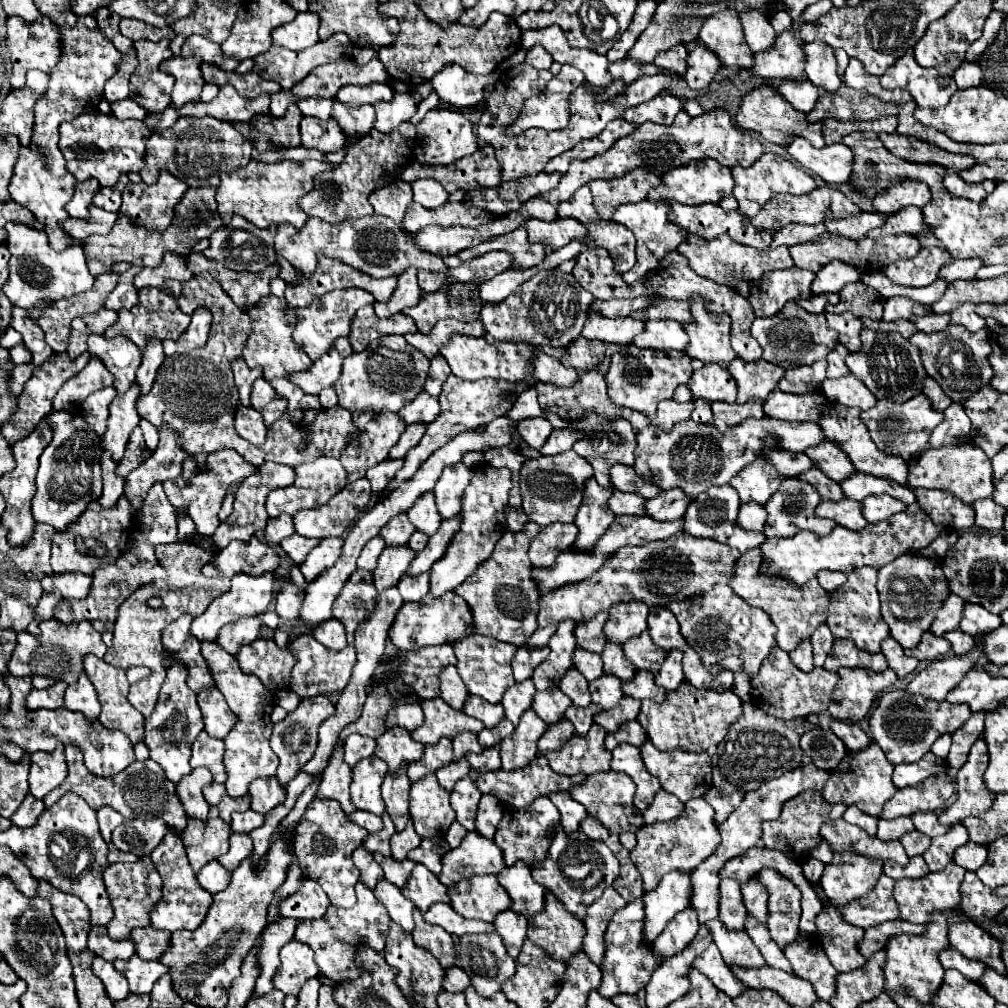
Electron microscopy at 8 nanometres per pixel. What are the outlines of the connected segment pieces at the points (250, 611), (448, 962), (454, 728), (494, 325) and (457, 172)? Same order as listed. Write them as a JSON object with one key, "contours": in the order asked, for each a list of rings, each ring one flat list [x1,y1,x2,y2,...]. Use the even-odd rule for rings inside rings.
{"contours":[[[239,573,231,579,231,589,227,593,223,593,221,597,217,597,209,607,207,611,201,615,201,617,195,617,193,619,193,625,191,625,191,635,195,635,199,641,215,641,215,637,219,635,219,629,225,625,225,623,231,623,231,621,237,621,239,617,251,617,251,615,261,615,271,599,273,599,273,585,277,581,277,575,275,573,263,573,259,577,255,575,247,575,247,573]],[[415,909,415,929,413,929,413,941,415,945,427,949,445,969,457,965,457,951,455,951,455,941,451,933,445,929,439,929,439,925,427,923,421,913]],[[441,697,423,701,421,707,425,713,425,721,421,727,417,727,411,733,411,737,423,745,435,745,435,743,439,743,441,737,453,739,455,735,459,735,463,731,477,735,485,729,485,725,481,721,475,721,475,717,469,717,463,711,451,709,451,705,447,705]],[[539,271,533,279,519,285,515,293,511,293,501,303,483,305,481,321,487,329,485,339,489,343,495,341,511,341,511,343,527,343,527,345,551,345,551,347,567,347,575,337,581,335,581,329,587,321,587,309,591,305,591,293,587,293,571,273,555,271]],[[479,147,473,155,459,159,455,165,421,165,413,161,405,173,403,181,413,183,417,179,435,179,439,181,449,193,457,189,487,189,501,183,499,179,501,165,495,159,491,147]]]}

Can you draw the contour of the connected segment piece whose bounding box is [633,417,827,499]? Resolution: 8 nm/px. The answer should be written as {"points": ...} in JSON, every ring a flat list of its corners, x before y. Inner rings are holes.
{"points":[[691,419,681,421,671,431,661,431,655,427,645,427,637,431,637,449,635,449,635,469,645,481,653,481,661,489,675,489,681,487,689,497,697,497,705,493,709,487,727,485,739,469,753,463,755,457,761,453,761,445,769,433,779,437,781,449,791,451,805,451,807,447,815,447,825,443,823,431,817,423,789,423,779,419,749,419,739,423,727,433,719,433,713,425,695,423]]}

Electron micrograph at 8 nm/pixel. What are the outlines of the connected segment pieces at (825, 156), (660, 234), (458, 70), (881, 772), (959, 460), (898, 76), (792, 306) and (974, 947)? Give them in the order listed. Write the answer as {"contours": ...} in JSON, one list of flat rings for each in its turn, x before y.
{"contours":[[[793,137,791,145,785,145,789,155,801,163,805,169,813,171,827,183,847,183,851,177,851,149,843,143,825,145,823,149,815,149,803,137]],[[641,201,641,203,627,203,627,205,619,205,619,209,613,213,611,217,613,221,625,225,629,231,633,231,635,239,637,239,637,263,631,271,627,271,623,275,623,279,631,285,635,281,639,281,645,273,649,273,651,269,655,269,655,265,659,265,659,261,671,251,677,249,685,239,687,239,687,231,679,229,679,225,671,223,667,219,667,203,651,203,651,201]],[[519,49,519,53,513,53,507,61,503,61,503,65,499,65,499,69,495,69,495,75,487,75,487,77,471,75,459,65,447,65,447,69,443,69,431,79,431,85,441,101,451,103,453,107,459,109,475,107,483,99,483,87,487,83,497,81,499,75,509,67,523,63,523,59,525,59,525,51]],[[871,743,867,749,863,749,857,755,853,755,853,753,845,755,841,765,831,771,829,781,825,785,825,791,823,791,823,797,825,797,827,803,833,803,833,805,835,803,857,805,863,813,867,813,871,817,879,817,879,813,883,811,883,805,897,791,897,787,891,781,891,773,893,773,893,765,885,759,879,745]],[[947,445,943,449,931,449,923,453,917,461,907,459,909,465,909,487,925,487,925,489,943,489,951,495,959,497,967,505,973,505,977,499,991,497,995,491,991,461,977,445]],[[903,55,899,57,899,61,895,65,891,65,891,69,885,71,885,75,881,75,881,85,883,89,903,89,907,91,913,101,917,103,917,107,939,107,939,105,947,105,947,101,951,99,951,95,957,91,957,85,953,81,953,77,941,77,935,69,923,69,913,55]],[[787,301,775,317,755,319,751,333,763,347,763,359,781,365,811,365,813,361,825,359,827,353,831,353,831,349,839,343,839,335,833,329,827,329,825,313,807,313,793,301]],[[953,917,951,927,949,927,949,941,965,957,983,961,987,967,995,969,997,973,1007,975,1007,969,1005,969,1003,959,1001,959,1003,943,999,939,991,937,979,925,975,925,971,921,965,921,965,919]]]}

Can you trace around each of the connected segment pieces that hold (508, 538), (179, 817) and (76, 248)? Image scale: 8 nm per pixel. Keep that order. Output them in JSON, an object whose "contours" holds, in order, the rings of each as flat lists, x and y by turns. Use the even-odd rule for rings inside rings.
{"contours":[[[527,521,521,531,505,531,505,535,497,541,493,555,479,565,479,569,455,589,471,607,475,631,479,635,491,635,499,641,511,643,519,639,519,623,525,627,533,627,537,623,539,611,539,585,531,581,531,561,527,557,527,549,531,539,539,533,539,525],[519,607,521,613,519,613]],[[73,745,65,747,65,759,69,765,69,775,63,781,63,785,53,789,43,799,45,807,55,805,59,801,59,797,63,797,67,791,71,791,71,793,77,793,79,797,83,797,91,809,99,809,101,805,107,803,113,809,117,809,125,819,135,819,135,817,163,819,167,823,167,827,175,833,183,833,183,829,187,827,187,815,183,813,183,807,179,803,179,797,175,793,175,785,171,781,167,781,163,767,159,763,155,763,151,759,135,761,123,773,117,773,115,777,95,777,83,765,83,755,77,747,73,747]],[[7,223,7,231,9,231,7,247,11,259,9,259,9,279,3,285,3,293,9,297,13,305,31,311,41,305,37,301,59,301,63,297,73,297,77,293,85,293,87,289,91,289,95,277,87,269,81,241,75,239,75,243,69,249,57,253,49,247,45,231,31,229,21,223]]]}

